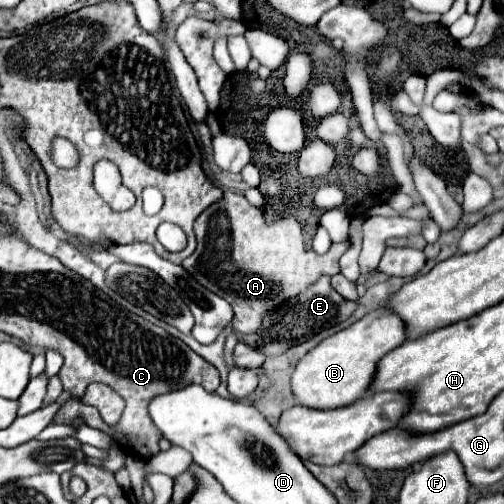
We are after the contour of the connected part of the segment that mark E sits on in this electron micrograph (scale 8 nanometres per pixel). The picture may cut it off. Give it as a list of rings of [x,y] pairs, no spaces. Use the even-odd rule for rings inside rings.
[[[319,277],[319,281],[311,283],[303,293],[299,293],[297,297],[289,299],[287,303],[279,305],[273,311],[267,311],[263,315],[263,323],[261,329],[257,333],[251,335],[243,335],[237,333],[237,339],[251,345],[253,349],[261,351],[265,357],[277,357],[281,353],[285,353],[289,347],[299,345],[303,341],[307,341],[309,337],[317,335],[319,331],[333,327],[337,323],[343,323],[345,319],[351,317],[351,313],[357,309],[355,301],[347,301],[343,299],[333,287],[331,287],[331,277]]]

